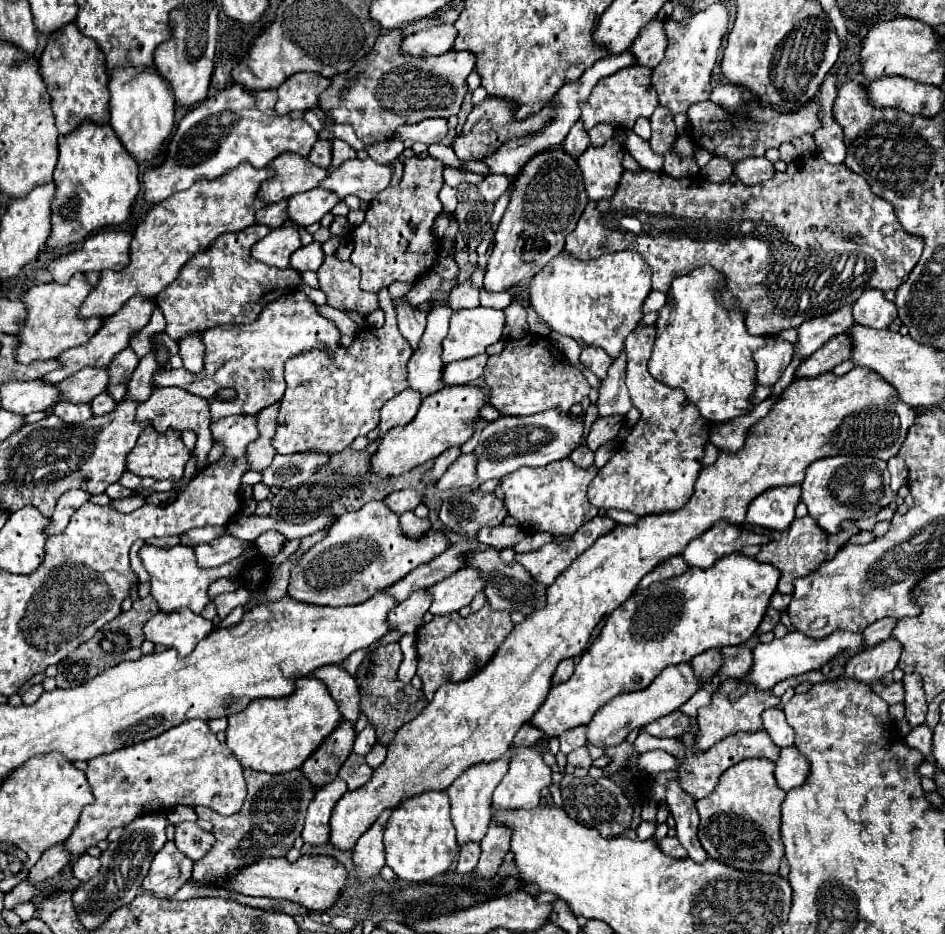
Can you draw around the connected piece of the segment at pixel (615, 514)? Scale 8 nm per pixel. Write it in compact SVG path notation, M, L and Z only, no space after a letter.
M610 509L608 515L616 521L616 523L624 523L624 525L630 525L630 523L636 523L638 517L634 513L628 513L628 511L618 511L618 509Z

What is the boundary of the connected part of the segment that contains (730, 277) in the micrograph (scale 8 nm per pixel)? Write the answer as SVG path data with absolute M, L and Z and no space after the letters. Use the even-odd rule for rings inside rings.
M804 155L804 157L798 157L794 159L792 163L788 163L788 169L784 173L776 173L772 179L764 181L764 183L758 183L758 185L744 185L744 183L730 183L730 181L724 181L724 183L712 183L712 181L706 181L702 177L682 177L682 179L674 179L670 175L666 175L664 171L648 171L648 169L640 169L640 171L624 171L622 175L622 183L618 183L618 191L614 193L614 199L602 199L598 203L594 201L588 201L586 205L586 211L582 213L582 217L578 219L578 225L576 229L568 235L566 239L566 247L564 251L574 255L576 259L582 259L582 261L588 261L588 259L596 259L600 255L606 255L606 253L616 253L616 251L628 251L628 249L634 249L638 251L644 261L650 265L652 269L652 289L656 291L662 291L662 293L670 293L670 283L674 277L678 275L686 275L690 271L694 271L696 267L704 267L706 263L716 267L716 271L720 271L724 275L724 287L716 293L718 297L718 303L726 305L726 309L730 309L730 305L734 301L736 307L744 313L744 323L748 327L748 333L750 335L768 335L768 333L778 333L782 329L792 329L792 327L798 327L802 325L806 319L812 319L812 317L818 317L818 315L828 315L832 311L838 311L842 305L846 303L854 303L862 291L866 289L880 289L880 291L890 291L890 289L896 289L902 281L908 279L910 271L914 269L914 265L918 263L920 255L922 255L922 237L914 237L914 235L908 235L896 215L894 215L894 209L888 201L880 199L878 195L874 195L870 191L870 185L854 171L850 171L844 163L842 165L830 165L828 161L824 161L820 155ZM622 217L636 217L640 221L640 231L638 233L632 233L632 231L626 231L622 229L620 225L620 219Z

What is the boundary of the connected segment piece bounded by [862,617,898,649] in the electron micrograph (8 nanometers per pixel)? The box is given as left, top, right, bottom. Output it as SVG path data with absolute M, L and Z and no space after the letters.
M886 617L886 619L880 619L880 621L872 623L870 627L866 627L864 633L862 633L864 639L866 639L866 647L864 647L864 649L874 647L876 643L888 639L888 637L890 637L890 631L892 631L894 625L896 625L896 621L898 621L898 619L890 619L890 617Z

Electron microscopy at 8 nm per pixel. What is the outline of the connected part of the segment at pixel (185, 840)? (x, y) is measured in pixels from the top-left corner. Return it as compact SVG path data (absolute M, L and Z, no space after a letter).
M184 821L184 823L176 825L174 843L192 861L198 861L206 855L206 851L210 851L210 847L214 843L214 835L210 831L200 829L196 823Z

